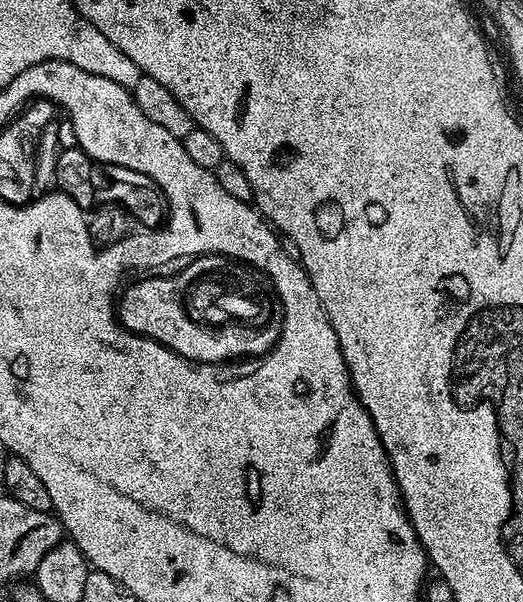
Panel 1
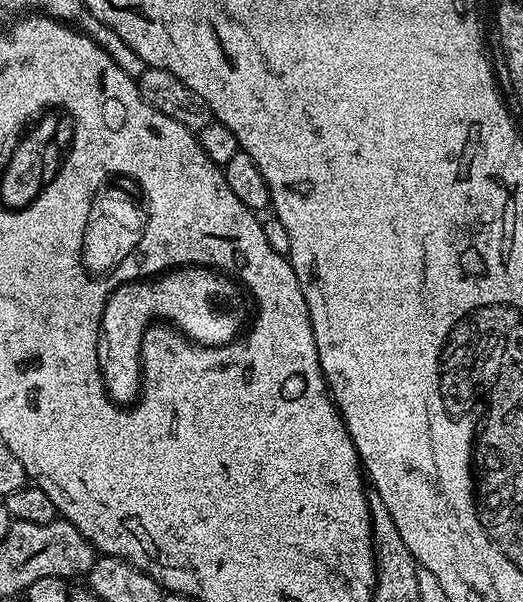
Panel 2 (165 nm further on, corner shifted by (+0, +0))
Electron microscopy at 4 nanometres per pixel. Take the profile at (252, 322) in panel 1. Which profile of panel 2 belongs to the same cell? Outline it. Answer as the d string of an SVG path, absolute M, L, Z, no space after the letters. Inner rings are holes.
M181 266L152 279L115 285L100 314L96 351L104 389L109 396L119 397L120 372L141 367L140 347L154 322L175 328L194 344L219 346L233 343L245 331L249 320L250 300L245 289L231 275L207 266Z

